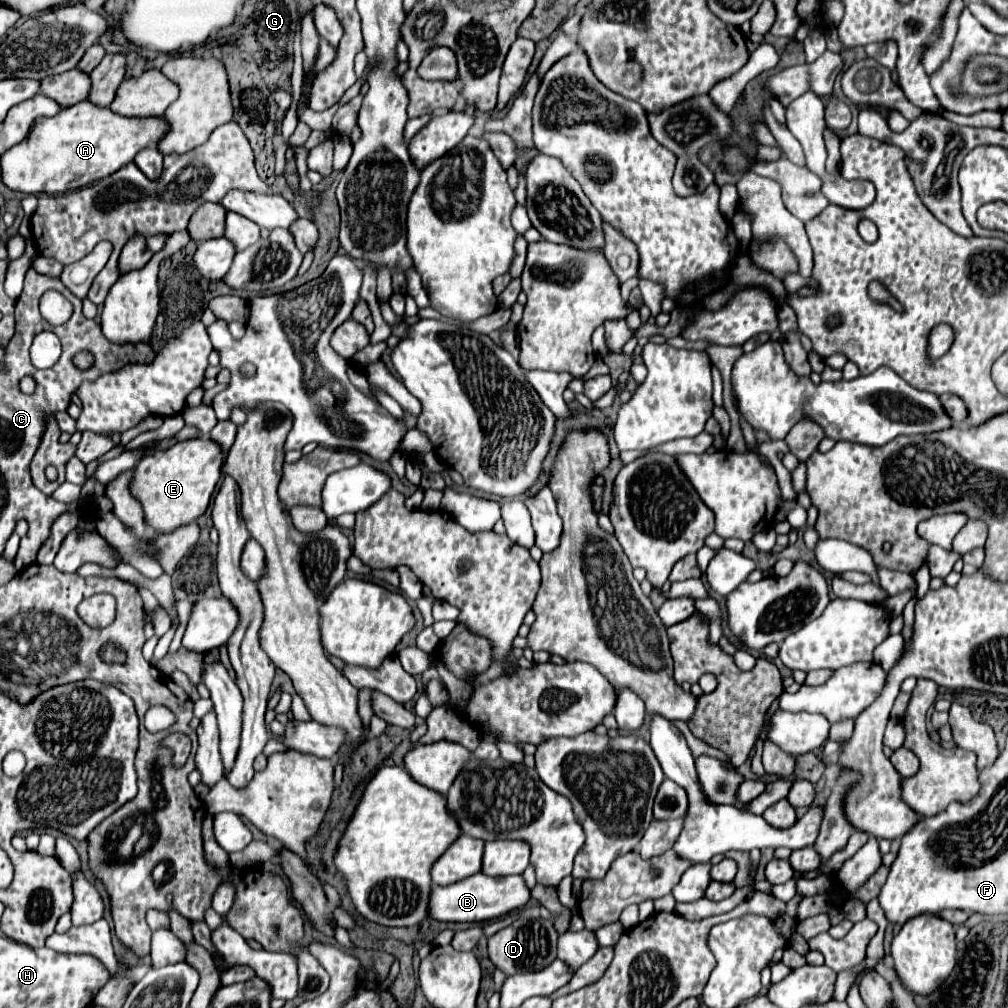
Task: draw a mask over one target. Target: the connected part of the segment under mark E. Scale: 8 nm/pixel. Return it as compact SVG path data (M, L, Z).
M205 437L179 441L167 451L157 449L143 457L133 471L129 491L141 503L145 523L159 533L167 533L199 519L207 511L211 493L221 477L221 461L219 445Z

